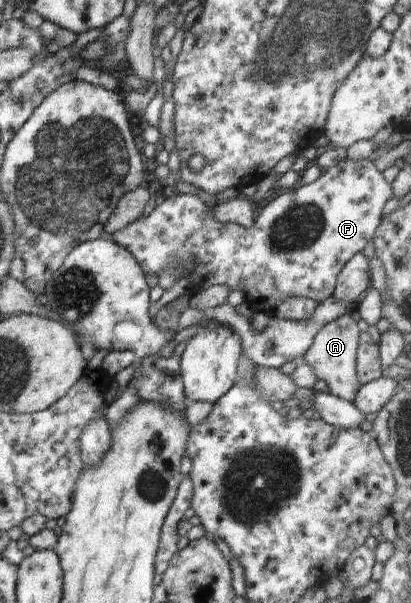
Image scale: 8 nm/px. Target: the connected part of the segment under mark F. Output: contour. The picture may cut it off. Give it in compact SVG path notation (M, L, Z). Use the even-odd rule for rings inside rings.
M345 158L324 169L314 182L301 182L293 190L278 195L262 209L252 227L245 228L234 222L220 223L212 217L209 203L196 195L178 192L176 197L157 205L148 217L140 216L111 233L109 238L127 249L145 274L159 275L168 263L180 259L182 264L178 269L183 272L181 276L190 281L191 294L216 284L227 285L231 291L241 289L253 311L273 315L274 307L289 297L302 296L320 303L332 296L340 270L373 239L383 217L382 208L392 197L391 184L384 180L373 162Z

